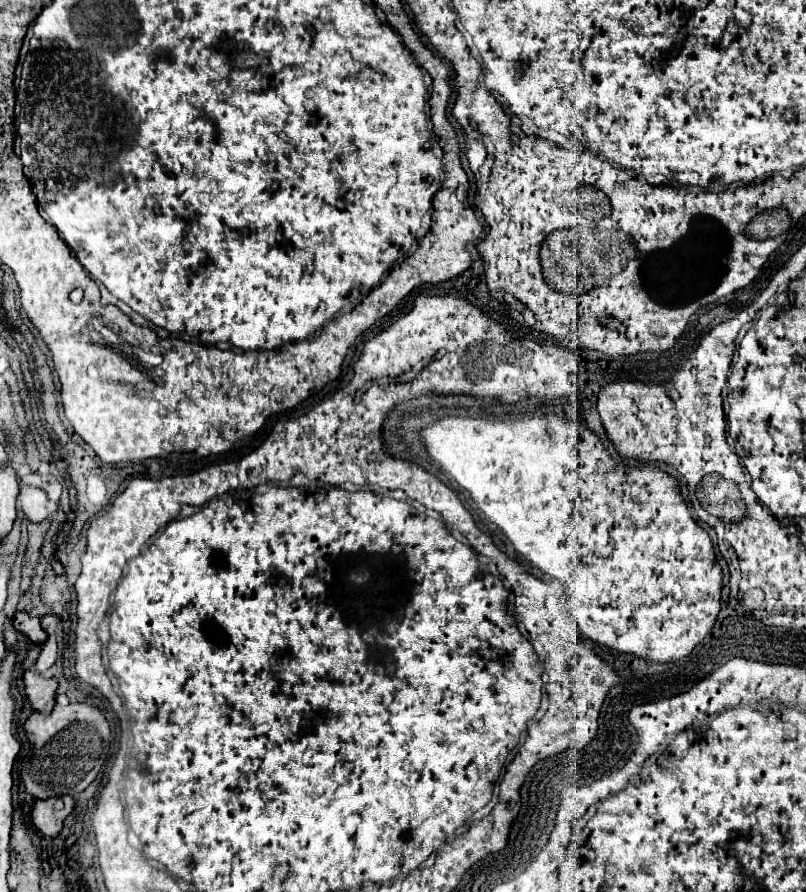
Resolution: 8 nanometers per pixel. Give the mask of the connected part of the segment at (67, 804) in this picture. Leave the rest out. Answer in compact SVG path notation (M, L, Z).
M67 795L49 797L43 801L37 799L31 809L31 821L45 837L55 837L61 831L63 821L73 811L73 807L75 807L75 801L73 797L67 797Z

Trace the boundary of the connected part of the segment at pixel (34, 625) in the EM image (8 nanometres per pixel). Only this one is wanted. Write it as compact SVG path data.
M21 611L21 613L17 613L17 615L13 617L13 627L15 627L19 633L23 633L23 635L25 635L31 643L35 643L35 645L45 643L45 639L47 639L47 633L41 629L39 617L31 617L31 615L25 613L25 611Z

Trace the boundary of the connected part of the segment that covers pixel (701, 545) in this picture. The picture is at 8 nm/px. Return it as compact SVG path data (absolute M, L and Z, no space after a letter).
M533 415L521 421L503 421L503 423L493 423L487 419L455 419L455 417L445 417L433 423L431 427L421 431L421 437L431 453L431 457L447 471L451 477L469 491L471 499L475 505L485 513L489 521L493 521L513 543L513 547L527 557L535 567L539 567L543 573L553 575L567 587L567 605L571 615L575 615L581 631L585 637L591 641L605 645L609 649L615 649L619 653L631 653L647 661L657 661L657 663L666 663L677 661L689 656L695 645L699 645L705 635L711 631L717 613L721 609L721 567L717 565L715 553L711 539L707 531L703 531L695 519L689 515L689 509L685 501L681 499L677 479L667 475L665 471L645 465L645 467L633 467L629 463L613 461L609 451L603 447L599 437L585 425L571 425L569 421L555 417L555 415Z

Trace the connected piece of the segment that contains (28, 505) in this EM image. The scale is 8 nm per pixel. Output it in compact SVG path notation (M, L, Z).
M29 487L25 495L21 495L21 511L29 521L43 521L51 515L47 509L47 493L37 487Z

